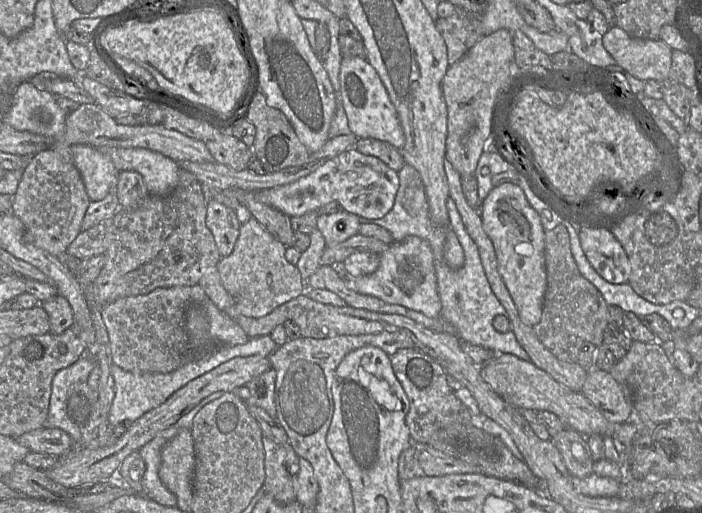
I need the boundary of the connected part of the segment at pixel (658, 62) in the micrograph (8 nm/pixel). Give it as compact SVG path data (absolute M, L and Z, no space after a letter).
M614 25L602 42L616 64L632 76L642 81L668 81L673 50L661 39L635 38Z

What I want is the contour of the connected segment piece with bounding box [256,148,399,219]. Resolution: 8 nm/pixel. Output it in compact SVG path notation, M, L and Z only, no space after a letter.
M351 148L295 182L256 192L259 193L261 202L276 208L290 218L316 212L330 202L337 202L344 211L360 218L380 219L393 207L398 188L399 177L396 171L379 158L364 155Z

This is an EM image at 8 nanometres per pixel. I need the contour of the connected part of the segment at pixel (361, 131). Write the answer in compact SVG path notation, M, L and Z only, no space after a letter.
M342 57L339 82L342 104L351 133L358 139L373 138L385 141L401 150L405 144L405 135L398 113L378 73L368 60L361 57Z

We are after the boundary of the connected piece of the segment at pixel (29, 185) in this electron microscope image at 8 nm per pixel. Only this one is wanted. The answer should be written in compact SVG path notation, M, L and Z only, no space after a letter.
M49 148L27 159L13 195L11 212L24 224L29 242L62 257L82 231L81 223L90 202L82 176L73 162L64 161L53 148Z

